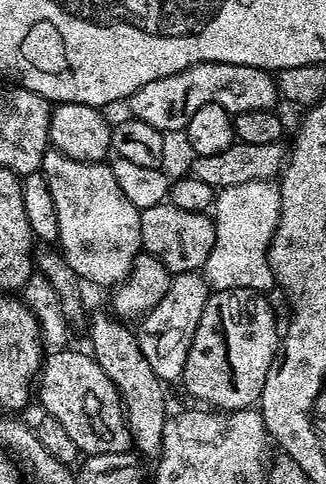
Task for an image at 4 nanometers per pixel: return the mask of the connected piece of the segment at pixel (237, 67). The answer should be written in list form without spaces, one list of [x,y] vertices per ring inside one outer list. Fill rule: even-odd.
[[[204,62],[193,64],[191,68],[180,70],[168,78],[156,78],[156,82],[148,82],[148,86],[140,86],[140,90],[136,90],[136,94],[129,98],[128,112],[140,122],[146,122],[163,134],[170,134],[181,133],[188,118],[192,118],[200,106],[224,106],[224,110],[233,114],[273,109],[274,103],[279,103],[279,100],[275,77],[267,69],[232,62]]]

